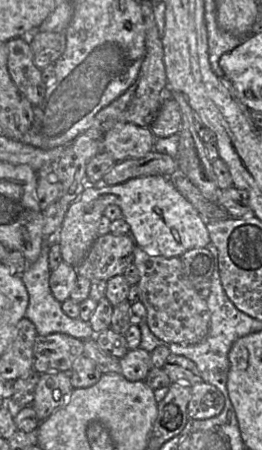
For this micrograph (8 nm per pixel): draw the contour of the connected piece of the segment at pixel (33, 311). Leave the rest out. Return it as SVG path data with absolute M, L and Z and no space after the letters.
M44 241L38 259L33 264L28 264L28 267L20 275L29 296L25 318L29 319L35 325L37 334L40 336L46 336L53 333L63 333L83 341L89 338L94 338L95 334L89 321L85 322L79 319L79 317L68 317L63 312L61 303L54 298L49 286L51 270L48 263L48 254L49 244Z

